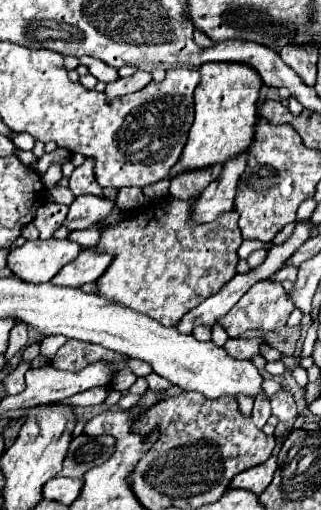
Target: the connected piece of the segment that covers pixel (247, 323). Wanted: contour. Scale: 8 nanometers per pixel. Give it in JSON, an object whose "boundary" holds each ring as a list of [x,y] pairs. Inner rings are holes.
{"boundary":[[[260,281],[224,317],[220,317],[216,323],[220,327],[224,327],[224,331],[230,337],[238,337],[238,335],[242,335],[246,331],[252,331],[252,329],[276,331],[276,329],[286,325],[288,315],[292,311],[294,311],[294,303],[292,303],[292,299],[288,299],[288,293],[284,291],[282,283],[278,283],[278,281]]]}

